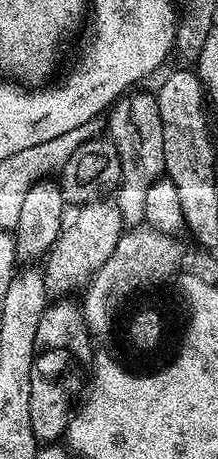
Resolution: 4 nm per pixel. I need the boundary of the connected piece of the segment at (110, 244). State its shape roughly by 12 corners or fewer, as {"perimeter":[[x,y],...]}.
{"perimeter":[[112,198],[82,203],[43,259],[49,293],[80,292],[123,234]]}

